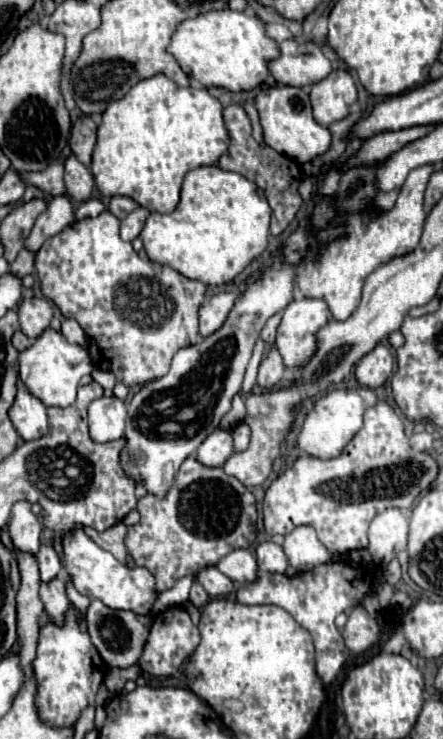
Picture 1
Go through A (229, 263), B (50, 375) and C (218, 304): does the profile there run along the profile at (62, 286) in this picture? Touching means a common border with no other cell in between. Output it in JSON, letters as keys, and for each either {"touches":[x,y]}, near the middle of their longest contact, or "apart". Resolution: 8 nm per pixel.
{"A":{"touches":[178,272]},"B":{"touches":[90,357]},"C":{"touches":[198,315]}}

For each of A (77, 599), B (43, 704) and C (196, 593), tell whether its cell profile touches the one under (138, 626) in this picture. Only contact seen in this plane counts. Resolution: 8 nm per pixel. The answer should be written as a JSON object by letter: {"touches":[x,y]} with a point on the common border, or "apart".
{"A":{"touches":[86,610]},"B":{"touches":[93,645]},"C":"apart"}

